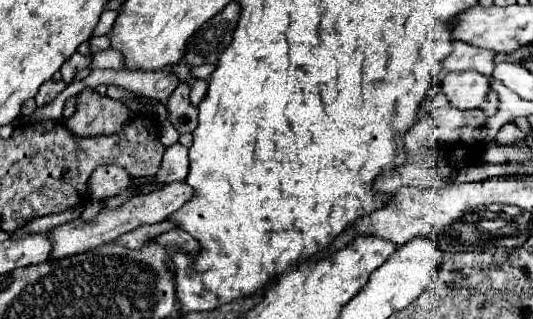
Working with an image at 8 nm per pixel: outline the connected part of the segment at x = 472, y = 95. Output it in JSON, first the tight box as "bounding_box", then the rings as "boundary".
{"bounding_box":[440,70,490,110],"boundary":[[[474,70],[468,72],[448,72],[440,84],[448,102],[460,110],[478,108],[490,90],[488,78]]]}

